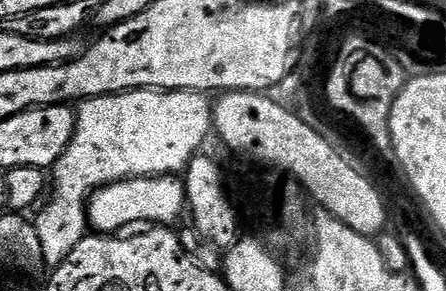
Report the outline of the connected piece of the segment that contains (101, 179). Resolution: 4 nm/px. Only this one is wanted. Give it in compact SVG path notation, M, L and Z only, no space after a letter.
M145 89L124 91L121 95L103 95L83 100L76 111L76 132L62 157L50 168L50 195L52 200L34 219L38 241L42 249L42 260L55 269L70 257L74 245L89 234L88 201L100 190L124 179L146 179L158 175L176 175L183 172L196 158L198 149L208 139L208 131L213 130L213 104L202 91L162 91Z

